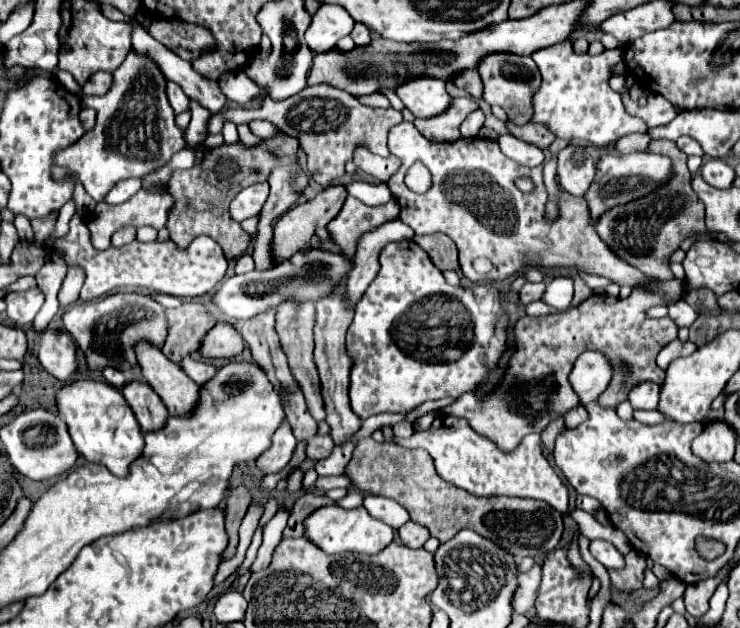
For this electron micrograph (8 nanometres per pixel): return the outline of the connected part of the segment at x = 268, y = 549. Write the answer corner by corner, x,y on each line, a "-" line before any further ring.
282,508
282,510
278,510
276,516
264,526
264,540
262,540
262,546
260,546
260,550
258,550
258,556
256,556
256,560
254,560
252,568
250,568
252,572
262,570
262,568
266,568
266,566
270,564
270,556
272,556
274,548
278,546
278,542
282,540
282,532
284,532
284,528
286,528
286,520
288,520
288,512
286,512
286,508

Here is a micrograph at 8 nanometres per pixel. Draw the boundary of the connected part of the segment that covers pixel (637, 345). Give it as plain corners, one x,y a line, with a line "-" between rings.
650,280
632,288
632,294
626,300
594,294
580,306
570,308
558,316
524,316
514,328
516,352
510,358
510,368
502,386
482,402
478,402
476,392
462,394
456,402
440,412
464,418
478,434
484,434
496,442
498,448
510,452
526,434
542,432
550,418
558,418
580,404
578,394
570,386
568,374
584,350
600,350
610,358
614,378
608,390
600,396
600,404
618,406
642,380
656,384
664,382
664,370
656,364
656,354
678,338
678,326
670,318
652,320
646,316
646,311
656,305
667,306
671,301
681,299
682,295
681,280

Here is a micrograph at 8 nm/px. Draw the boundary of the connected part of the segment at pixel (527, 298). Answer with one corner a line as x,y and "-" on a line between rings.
528,282
528,284
520,290
520,300
522,300
522,304
530,304
530,302
534,302
534,300
540,300
542,294
544,294
544,290
546,290
546,284
544,284
544,282
540,282
540,284

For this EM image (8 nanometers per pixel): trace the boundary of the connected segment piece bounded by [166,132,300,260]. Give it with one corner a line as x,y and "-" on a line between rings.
278,132
274,138
262,140
254,148
242,146
242,142
236,142
236,144
224,142
218,148
210,150
210,158
206,158
206,162
202,162
202,166
192,168
188,172
174,172
170,178
170,184
168,184
168,192
174,198
174,208
170,212
168,226
166,226
170,232
170,240
178,248
186,248
196,236
206,234
220,244
220,248
228,260
242,256
248,250
250,236
246,232
242,232
240,224
236,224
230,218
228,206
230,206
232,198
248,186
248,182
266,182
268,180
270,170
279,162
275,156
275,148
281,149
284,154
288,155
289,161
294,162
300,143
297,138
290,138
288,134
282,134
282,132

